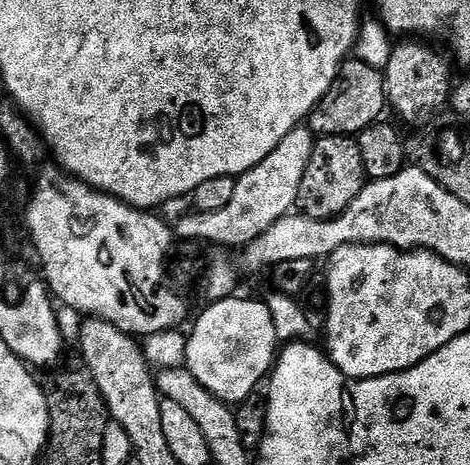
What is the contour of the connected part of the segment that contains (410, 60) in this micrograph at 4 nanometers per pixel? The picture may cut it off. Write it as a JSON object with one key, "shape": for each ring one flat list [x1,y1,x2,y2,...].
{"shape":[[398,43,383,73,388,107,393,107,409,124,427,119,432,112,450,103,449,64,435,49,425,44]]}

